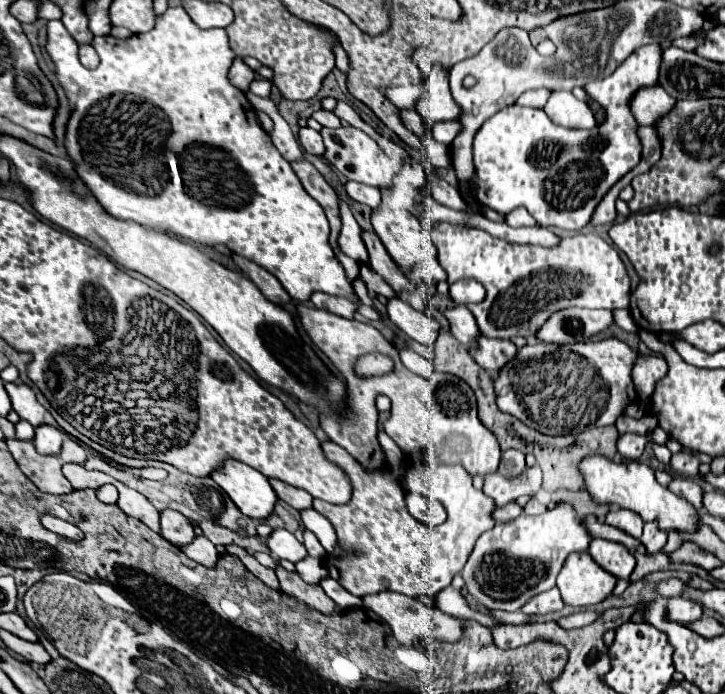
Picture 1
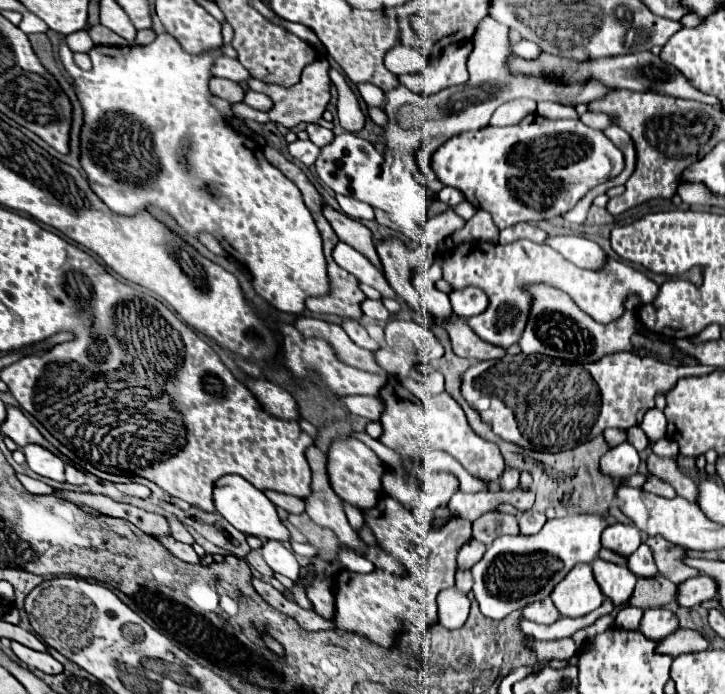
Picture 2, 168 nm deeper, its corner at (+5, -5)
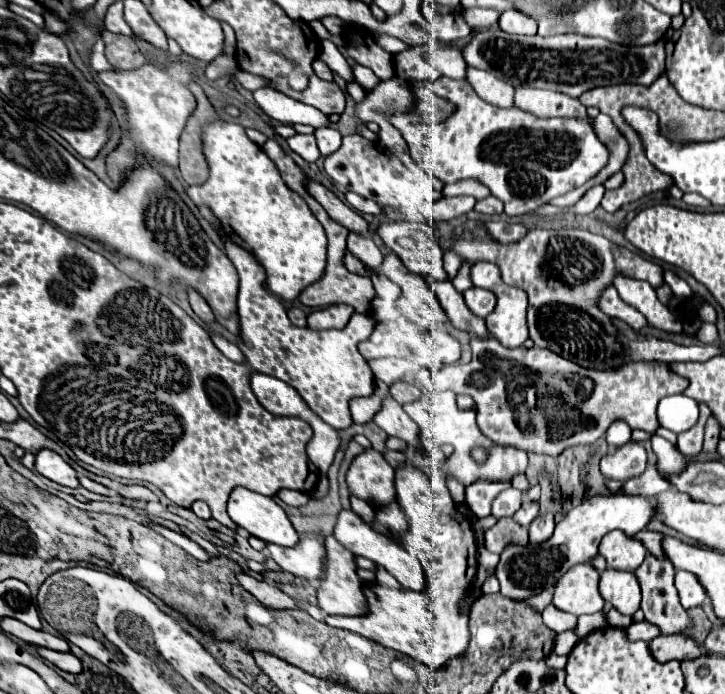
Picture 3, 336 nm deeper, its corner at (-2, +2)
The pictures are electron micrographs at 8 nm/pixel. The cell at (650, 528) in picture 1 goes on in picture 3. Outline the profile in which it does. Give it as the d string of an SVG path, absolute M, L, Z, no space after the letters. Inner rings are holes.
M646 555L644 563L634 571L640 583L642 600L640 608L644 611L644 619L660 629L660 635L684 635L692 625L692 617L688 611L680 605L678 593L674 587L674 567L666 559L656 559L652 555Z

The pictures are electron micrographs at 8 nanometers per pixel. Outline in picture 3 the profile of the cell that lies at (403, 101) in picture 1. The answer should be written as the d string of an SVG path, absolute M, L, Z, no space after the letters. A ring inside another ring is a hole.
M354 65L354 67L352 67L352 73L354 73L354 79L356 79L366 91L372 91L372 89L378 85L378 77L376 77L368 67Z

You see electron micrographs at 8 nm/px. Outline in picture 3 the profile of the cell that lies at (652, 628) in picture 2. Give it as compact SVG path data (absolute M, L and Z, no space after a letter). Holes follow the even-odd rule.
M640 621L640 623L632 623L628 629L628 639L632 641L652 641L654 637L660 635L660 631L656 627L652 627L648 621Z

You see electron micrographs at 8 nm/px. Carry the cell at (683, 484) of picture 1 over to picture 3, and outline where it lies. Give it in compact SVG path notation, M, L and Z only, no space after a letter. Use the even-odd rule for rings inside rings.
M650 465L640 477L630 479L624 483L626 495L640 495L640 497L656 497L658 493L664 493L670 489L670 483L658 473L656 465Z

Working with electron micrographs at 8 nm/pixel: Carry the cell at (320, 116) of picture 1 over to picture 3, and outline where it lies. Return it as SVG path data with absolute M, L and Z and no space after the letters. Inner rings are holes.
M318 127L318 129L314 131L314 135L316 135L318 149L320 149L322 157L332 155L332 153L340 147L340 143L342 143L340 133L338 133L336 129L330 129L330 127Z

